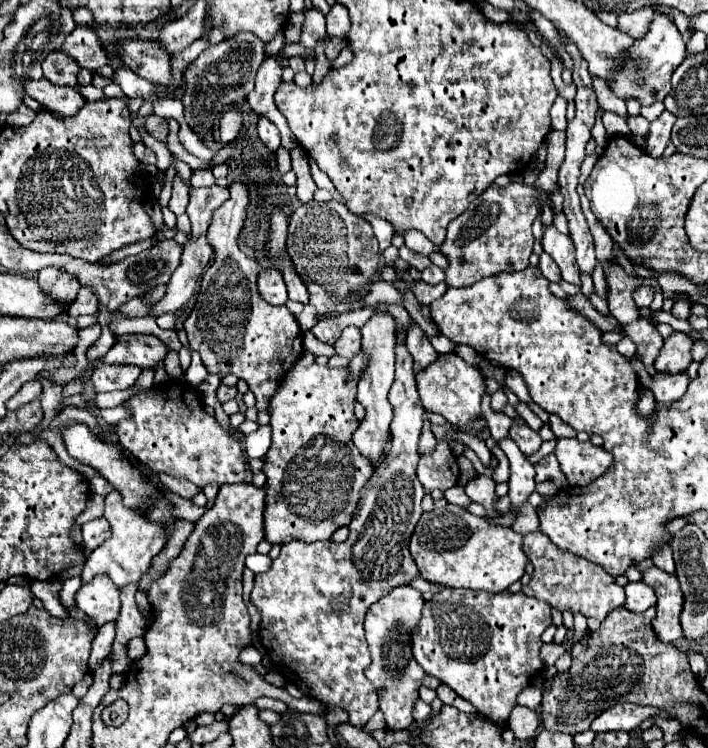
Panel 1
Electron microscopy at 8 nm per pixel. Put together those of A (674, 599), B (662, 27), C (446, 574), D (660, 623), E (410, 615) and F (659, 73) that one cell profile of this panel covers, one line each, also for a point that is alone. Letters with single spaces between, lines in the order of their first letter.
A D
B F
C
E

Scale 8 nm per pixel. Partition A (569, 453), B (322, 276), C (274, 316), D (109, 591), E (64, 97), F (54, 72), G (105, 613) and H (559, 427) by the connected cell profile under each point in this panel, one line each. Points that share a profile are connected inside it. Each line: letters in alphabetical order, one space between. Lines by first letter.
A
B
C
D G
E
F
H

